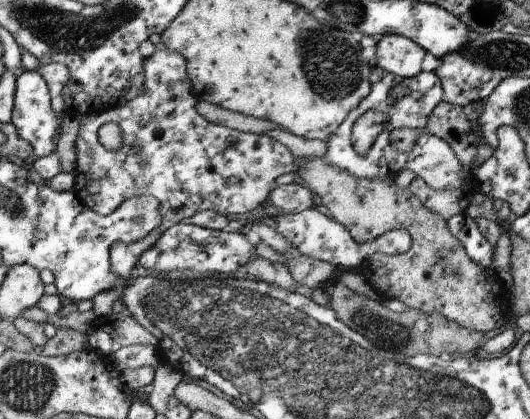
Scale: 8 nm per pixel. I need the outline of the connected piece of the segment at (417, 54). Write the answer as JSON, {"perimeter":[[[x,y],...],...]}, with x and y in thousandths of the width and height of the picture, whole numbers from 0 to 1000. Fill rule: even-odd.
{"perimeter":[[[732,81],[709,105],[704,153],[757,189],[775,186],[796,172],[794,148],[802,129],[775,93]]]}

